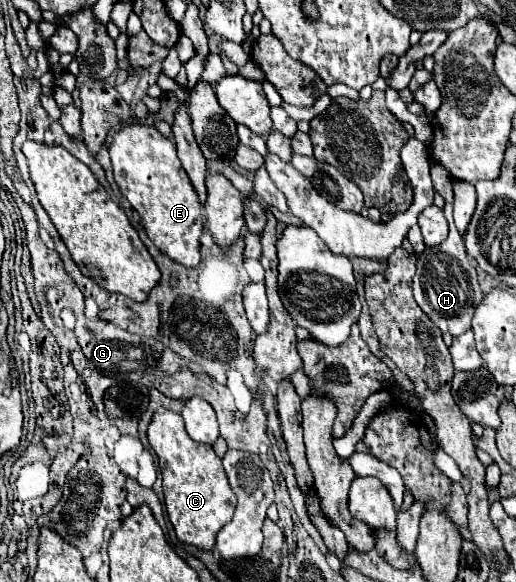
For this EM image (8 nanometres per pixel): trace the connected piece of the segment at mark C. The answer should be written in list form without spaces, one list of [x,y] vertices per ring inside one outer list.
[[[158,409],[154,413],[148,425],[148,441],[158,455],[164,479],[164,503],[176,537],[198,549],[212,549],[218,531],[230,523],[236,511],[236,495],[228,485],[220,457],[214,453],[212,445],[192,441],[184,429],[182,417],[168,409]]]

